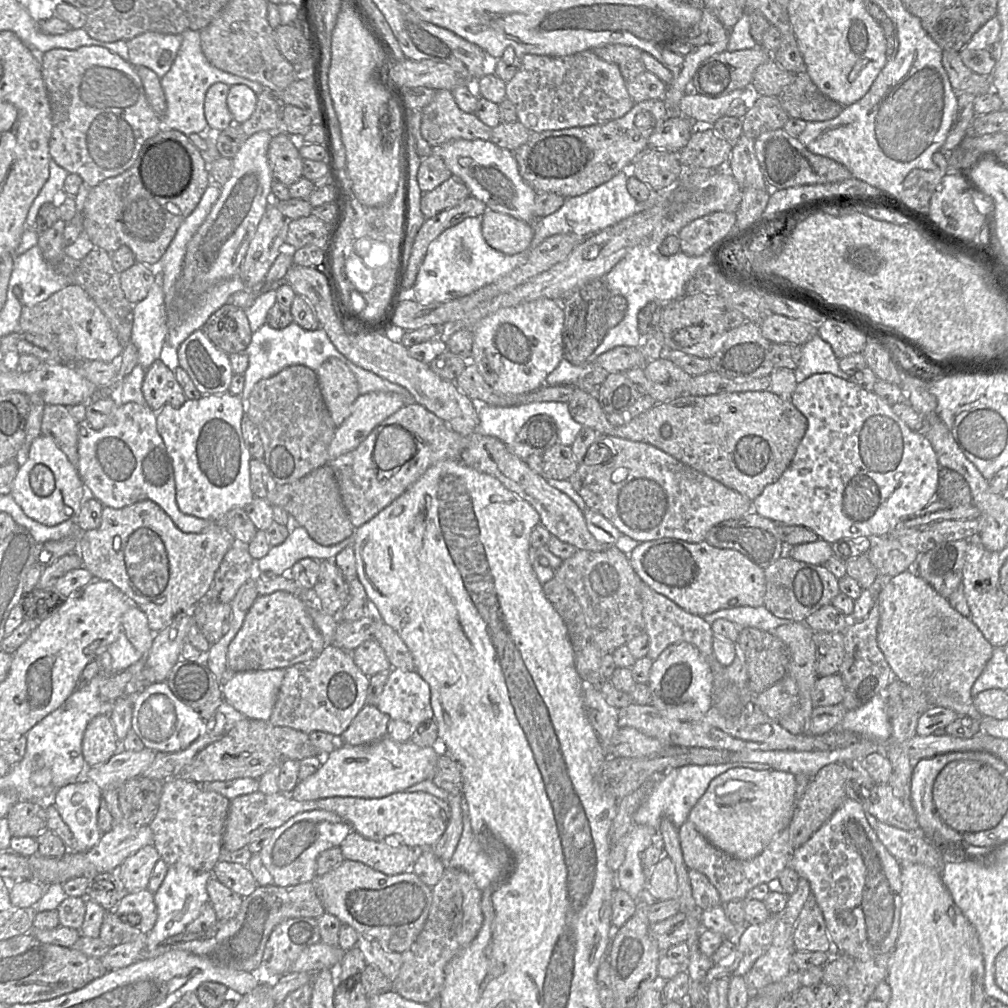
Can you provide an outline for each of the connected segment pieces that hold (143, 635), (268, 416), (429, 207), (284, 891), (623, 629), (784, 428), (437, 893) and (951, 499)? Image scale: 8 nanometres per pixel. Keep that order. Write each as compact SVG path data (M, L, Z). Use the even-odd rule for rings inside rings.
M132 605L123 615L122 629L134 648L142 655L147 655L155 632L150 629L145 613L137 605Z
M303 365L289 366L278 374L257 382L246 401L246 415L258 429L264 449L264 463L277 484L300 480L313 470L328 464L328 447L336 426L324 403L316 372Z
M453 175L429 192L422 192L420 208L425 220L452 208L470 196L464 181Z
M314 882L280 887L276 885L258 886L247 897L242 897L239 912L231 919L218 920L207 931L195 934L185 932L171 936L148 953L145 948L141 959L161 956L172 950L184 950L208 958L216 966L245 972L258 972L262 967L264 949L273 929L290 918L310 917L317 919L326 911L319 899Z
M609 546L600 552L577 550L571 557L562 560L560 567L554 572L554 577L566 585L577 598L594 642L603 654L612 653L618 647L626 645L633 637L645 632L640 597L640 584L644 582L633 570L628 555L616 546Z
M576 387L569 402L572 418L595 430L599 435L610 435L632 441L649 443L697 471L717 480L749 500L757 498L764 488L776 482L788 468L807 428L807 418L791 402L768 390L726 392L711 395L684 394L673 400L657 402L649 410L628 418L621 426L608 422L607 414L596 397L586 389Z
M447 866L432 894L425 926L413 945L401 953L402 966L393 981L393 990L403 998L427 1004L440 996L448 962L475 939L483 923L482 891L466 871Z
M940 468L936 498L952 506L972 504L970 487L965 478L958 472Z

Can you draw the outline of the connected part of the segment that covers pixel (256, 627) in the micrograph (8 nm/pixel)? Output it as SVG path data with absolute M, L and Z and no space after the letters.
M285 591L259 595L228 647L228 670L239 673L287 669L315 659L325 646L326 642L315 626L302 596Z

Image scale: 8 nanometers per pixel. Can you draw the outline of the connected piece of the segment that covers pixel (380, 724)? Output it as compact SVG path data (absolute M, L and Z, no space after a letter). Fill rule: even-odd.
M366 704L339 737L339 743L350 746L372 744L387 736L390 718L375 705Z

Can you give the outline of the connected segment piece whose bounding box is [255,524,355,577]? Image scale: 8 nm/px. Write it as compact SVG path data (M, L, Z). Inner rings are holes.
M293 524L290 534L280 545L273 546L263 558L256 561L256 574L264 577L287 575L301 559L317 561L333 560L347 546L353 545L355 531L347 539L332 546L323 546L314 541L305 528Z

